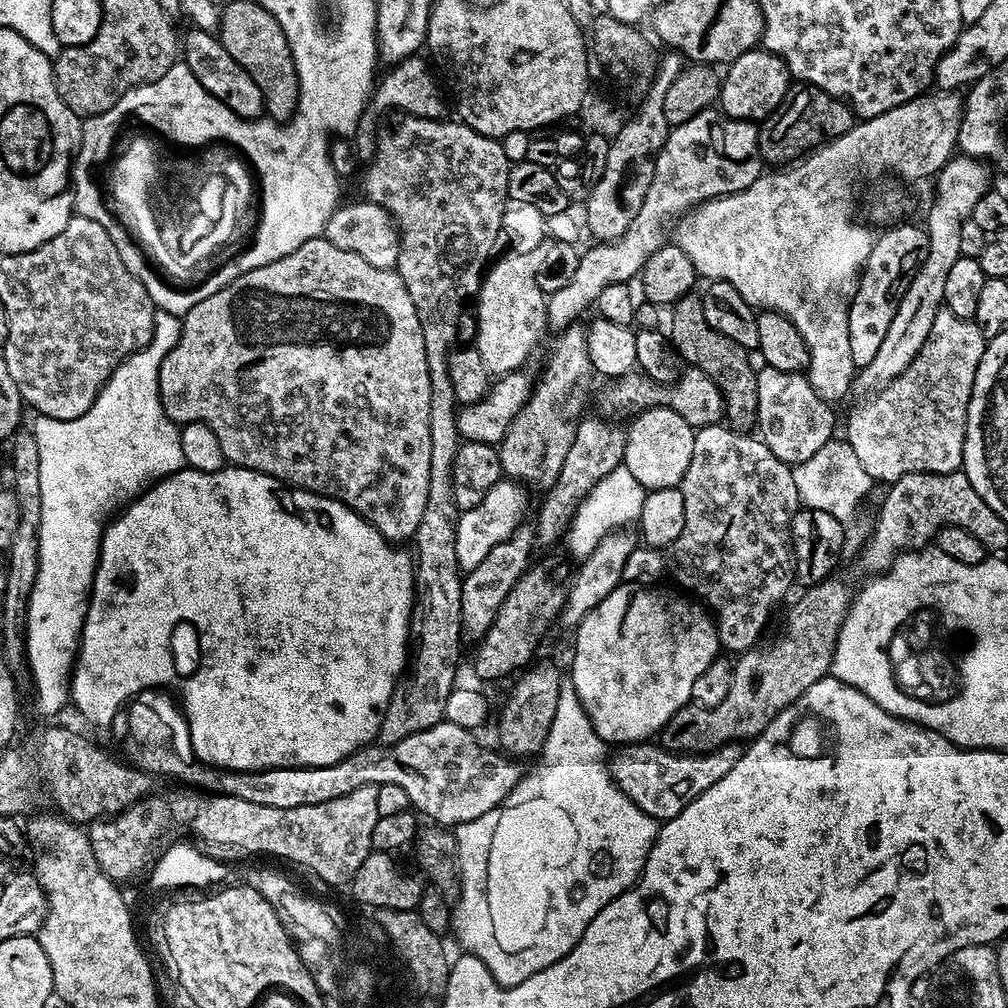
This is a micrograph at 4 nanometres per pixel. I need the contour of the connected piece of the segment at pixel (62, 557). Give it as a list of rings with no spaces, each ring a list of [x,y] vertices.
[[[157,311],[150,342],[127,356],[112,371],[86,414],[69,420],[37,415],[30,429],[30,435],[38,446],[41,524],[37,538],[37,577],[27,598],[25,657],[26,668],[32,671],[32,684],[36,687],[36,708],[44,716],[58,715],[70,700],[70,677],[80,646],[80,631],[84,629],[84,616],[88,613],[92,579],[96,576],[96,564],[100,561],[100,538],[110,517],[121,505],[152,487],[157,480],[172,476],[185,467],[181,429],[164,412],[160,401],[162,358],[178,346],[181,334],[181,317]]]

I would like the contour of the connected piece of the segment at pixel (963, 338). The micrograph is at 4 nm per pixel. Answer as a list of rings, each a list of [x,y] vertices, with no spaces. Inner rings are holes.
[[[941,307],[934,314],[934,326],[930,326],[930,334],[914,362],[849,414],[847,447],[873,481],[891,482],[919,472],[961,471],[966,414],[985,343],[986,337],[978,330],[975,319],[963,320]]]

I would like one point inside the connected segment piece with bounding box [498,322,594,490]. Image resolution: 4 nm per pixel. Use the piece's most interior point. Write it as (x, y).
(534, 448)

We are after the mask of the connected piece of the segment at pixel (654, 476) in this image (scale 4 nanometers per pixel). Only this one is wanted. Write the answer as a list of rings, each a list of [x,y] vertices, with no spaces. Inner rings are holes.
[[[650,408],[633,417],[634,422],[626,430],[623,467],[638,479],[640,485],[649,491],[665,491],[677,487],[684,479],[693,457],[695,429],[684,418],[669,408]]]

